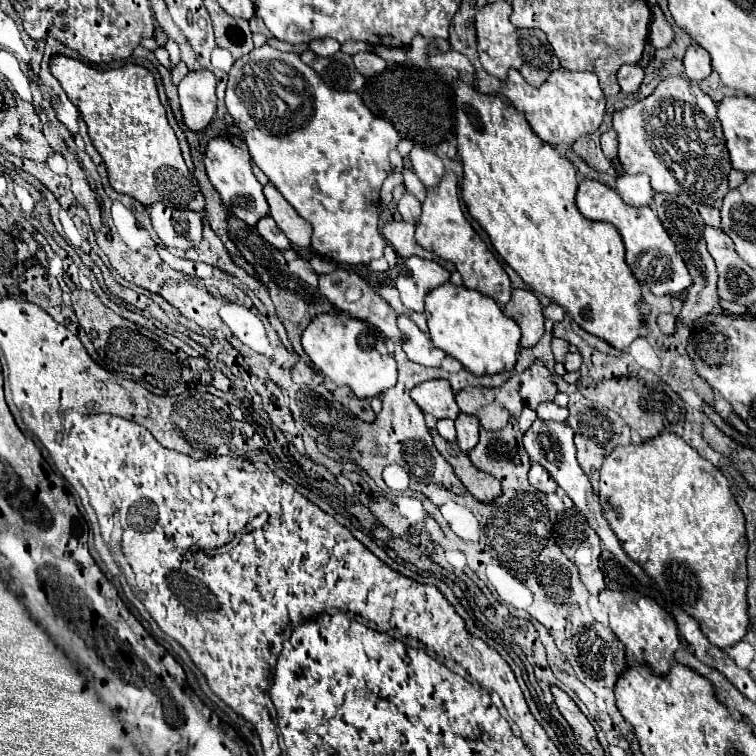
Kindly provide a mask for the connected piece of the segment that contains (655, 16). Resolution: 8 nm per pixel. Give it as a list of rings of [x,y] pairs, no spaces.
[[[652,6],[652,22],[650,22],[650,36],[648,42],[654,48],[666,48],[674,38],[674,32],[670,28],[670,24],[666,22],[662,10],[658,6]]]

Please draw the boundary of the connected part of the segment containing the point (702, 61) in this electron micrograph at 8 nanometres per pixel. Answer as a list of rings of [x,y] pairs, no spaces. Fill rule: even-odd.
[[[696,42],[688,46],[688,50],[684,54],[684,66],[686,66],[686,76],[694,82],[704,80],[712,72],[708,52]]]

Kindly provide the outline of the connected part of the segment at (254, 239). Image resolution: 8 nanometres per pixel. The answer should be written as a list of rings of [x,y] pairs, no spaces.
[[[228,216],[228,234],[230,234],[230,240],[236,244],[236,248],[242,252],[242,256],[248,260],[248,264],[256,270],[258,278],[268,286],[268,292],[270,292],[270,298],[274,300],[276,304],[276,312],[278,312],[278,318],[284,322],[286,330],[288,330],[288,338],[294,346],[294,350],[300,354],[300,356],[306,356],[300,348],[300,336],[304,332],[304,328],[310,324],[310,320],[314,320],[316,316],[320,314],[328,314],[328,312],[336,312],[334,304],[330,300],[324,300],[320,298],[320,292],[318,288],[312,288],[312,286],[306,286],[298,276],[292,276],[288,272],[288,266],[286,266],[286,260],[282,256],[282,252],[278,248],[272,248],[272,244],[268,244],[264,238],[260,238],[260,234],[256,232],[254,226],[248,226],[244,224],[242,220],[236,220],[236,216]]]

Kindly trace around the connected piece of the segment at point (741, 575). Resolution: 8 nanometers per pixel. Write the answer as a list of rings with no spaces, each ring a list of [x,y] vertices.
[[[658,434],[634,446],[614,448],[600,474],[600,504],[626,554],[656,580],[660,590],[684,612],[696,618],[702,632],[718,648],[740,642],[748,630],[748,576],[746,576],[746,520],[736,504],[726,476],[702,458],[678,434]]]

